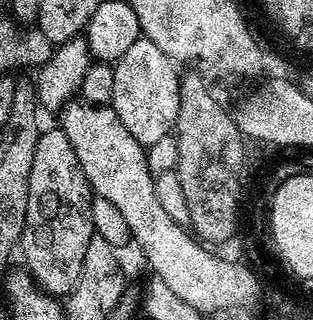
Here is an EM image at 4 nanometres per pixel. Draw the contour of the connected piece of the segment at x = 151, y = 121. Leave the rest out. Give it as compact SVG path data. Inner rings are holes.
M143 38L134 42L134 46L130 46L130 50L126 50L126 54L122 54L122 58L116 61L114 98L110 106L118 114L122 126L126 126L126 130L130 130L130 134L134 134L134 138L140 144L147 146L158 142L158 138L169 135L175 129L180 105L180 77L181 73L173 60L166 54L162 54L162 50L158 50L158 46L154 46L154 42Z

